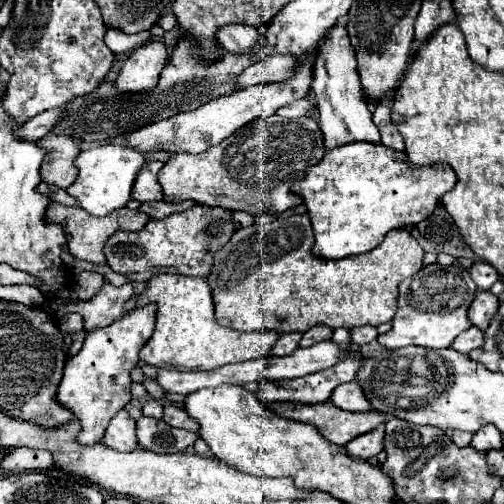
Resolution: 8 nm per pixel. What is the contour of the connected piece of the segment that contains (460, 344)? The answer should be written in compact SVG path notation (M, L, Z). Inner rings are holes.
M469 328L463 334L459 334L451 346L461 354L469 354L473 348L483 346L483 332L479 328Z

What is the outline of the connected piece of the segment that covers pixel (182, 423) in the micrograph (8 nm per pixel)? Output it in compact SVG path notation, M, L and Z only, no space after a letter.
M167 406L165 412L163 412L163 420L165 420L169 426L185 428L185 430L191 430L191 432L199 432L199 424L197 424L193 418L189 418L189 414L187 414L183 408Z

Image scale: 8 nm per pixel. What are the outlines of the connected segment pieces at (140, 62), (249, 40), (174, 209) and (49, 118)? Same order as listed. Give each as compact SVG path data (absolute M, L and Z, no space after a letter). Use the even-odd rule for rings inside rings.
M147 42L135 48L119 70L115 86L119 88L119 92L139 92L155 88L167 58L169 54L163 42Z
M231 24L231 26L223 26L217 30L217 40L219 44L233 52L233 54L243 54L253 50L259 44L259 30L253 26L245 26L245 24Z
M185 200L181 204L171 204L171 202L145 202L145 204L141 204L139 210L145 212L147 216L151 216L151 218L167 218L167 216L177 214L177 212L183 212L183 210L191 208L191 206L195 206L193 200Z
M55 108L55 110L45 110L41 114L37 114L35 118L31 118L29 122L25 122L19 130L19 138L27 138L27 142L37 142L39 138L47 136L53 126L57 124L59 116L61 116L63 110Z

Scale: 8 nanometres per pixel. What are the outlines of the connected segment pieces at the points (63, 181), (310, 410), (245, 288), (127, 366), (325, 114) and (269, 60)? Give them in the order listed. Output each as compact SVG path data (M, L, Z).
M49 134L47 140L43 138L37 144L47 150L41 164L41 180L59 188L69 188L77 178L77 168L73 162L81 152L79 144L69 136L55 134Z
M275 402L265 404L265 408L271 408L277 416L313 424L323 438L337 446L345 446L353 438L377 428L385 422L385 416L377 410L371 412L343 412L331 402L327 404L293 404L293 402Z
M295 214L295 216L289 216L287 220L285 218L279 218L279 220L275 220L275 222L271 222L271 224L263 224L263 226L253 226L253 228L239 228L233 236L231 236L231 242L227 242L227 246L223 246L219 252L215 252L215 258L213 258L213 268L211 268L211 272L209 272L209 276L207 276L207 284L211 286L211 292L213 292L213 304L215 304L215 320L219 320L221 322L221 326L225 326L225 328L231 328L231 330L241 330L241 332L253 332L253 330L275 330L277 334L285 334L285 332L307 332L309 328L313 328L313 326L317 326L317 324L325 324L325 326L329 326L329 328L347 328L347 330L351 330L351 328L357 328L357 326L365 326L365 324L369 324L369 326L379 326L379 324L383 324L383 322L389 322L393 316L395 316L395 312L397 312L397 288L399 288L399 284L405 280L405 278L411 278L413 274L417 274L421 268L423 268L423 248L419 246L419 242L407 232L407 230L391 230L387 236L385 236L385 240L375 248L375 250L371 250L371 252L367 252L367 254L361 254L361 256L349 256L349 258L341 258L341 260L325 260L325 258L315 258L313 254L311 254L311 246L313 246L313 228L311 228L311 220L309 220L309 216L307 214L303 214L303 216L299 216L299 214Z
M151 304L137 308L121 320L115 320L111 326L89 332L81 352L67 360L59 384L59 402L63 402L81 424L81 432L75 438L79 444L93 446L101 442L109 420L131 402L131 370L139 362L139 350L153 334L155 308L157 306Z
M335 24L317 46L317 52L319 54L315 56L315 64L313 64L311 92L315 94L319 108L319 126L323 130L325 148L331 150L335 146L343 146L349 142L379 144L379 130L371 122L371 112L365 102L357 74L355 48L349 40L347 28L343 24Z
M267 56L255 64L251 64L239 78L237 86L255 86L255 84L271 84L271 82L285 82L297 70L297 60L293 56Z

